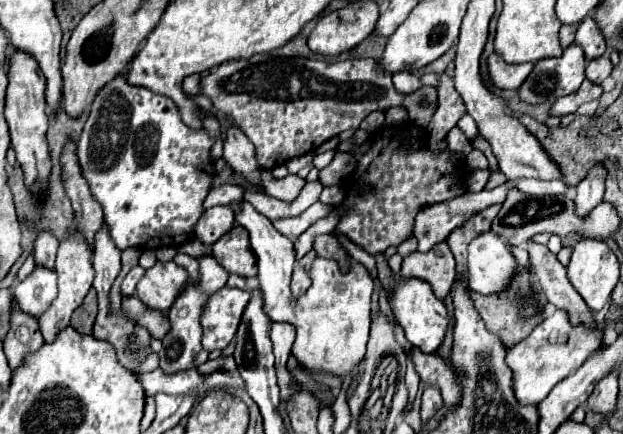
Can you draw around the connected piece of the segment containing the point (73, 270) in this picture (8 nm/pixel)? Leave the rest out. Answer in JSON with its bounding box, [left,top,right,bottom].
[38,231,94,343]

